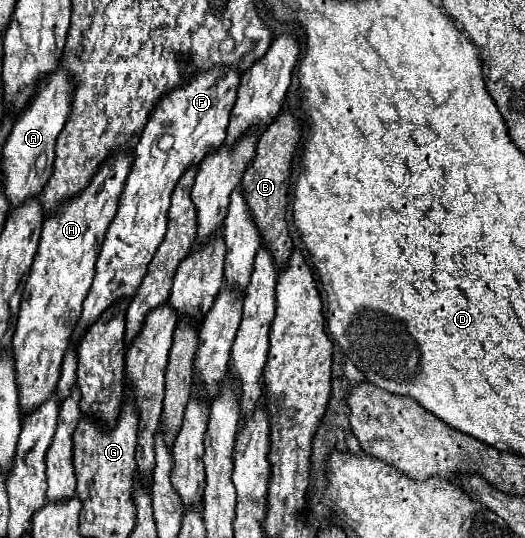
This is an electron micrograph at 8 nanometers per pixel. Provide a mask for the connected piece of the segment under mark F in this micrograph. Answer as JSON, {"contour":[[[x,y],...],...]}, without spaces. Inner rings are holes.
{"contour":[[[215,67],[209,71],[199,71],[189,79],[189,83],[177,87],[175,91],[167,93],[161,103],[153,109],[143,135],[133,151],[133,165],[131,173],[127,175],[119,209],[115,219],[109,225],[107,237],[103,241],[97,267],[95,267],[95,279],[89,289],[87,299],[83,301],[83,313],[81,319],[71,335],[69,349],[63,357],[61,367],[61,379],[57,383],[59,391],[59,403],[67,395],[71,395],[71,387],[77,383],[77,341],[87,331],[93,319],[99,317],[107,307],[111,307],[117,301],[129,301],[137,293],[145,273],[147,265],[153,259],[159,243],[165,237],[167,231],[167,211],[169,211],[169,199],[171,193],[179,181],[179,177],[189,167],[199,167],[199,163],[209,155],[211,151],[217,151],[219,145],[225,141],[229,113],[233,109],[235,97],[239,87],[239,73],[231,67]],[[163,135],[173,135],[175,143],[171,151],[163,153],[157,143]]]}

